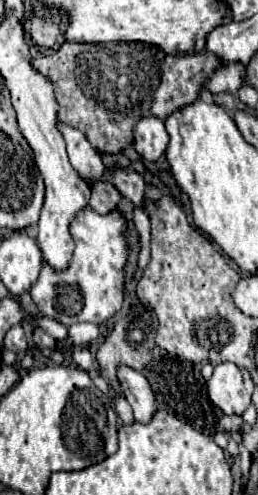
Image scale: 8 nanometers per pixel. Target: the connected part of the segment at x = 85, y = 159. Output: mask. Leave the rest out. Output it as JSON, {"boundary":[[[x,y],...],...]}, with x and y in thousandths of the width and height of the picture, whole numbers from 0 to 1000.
{"boundary":[[[225,244],[221,257],[260,289],[260,313],[267,313],[283,341],[314,358],[384,362],[399,354],[391,313],[368,301],[353,301],[353,289],[337,285],[337,277],[322,277],[322,269],[306,269],[306,261],[252,253],[233,244]]]}

